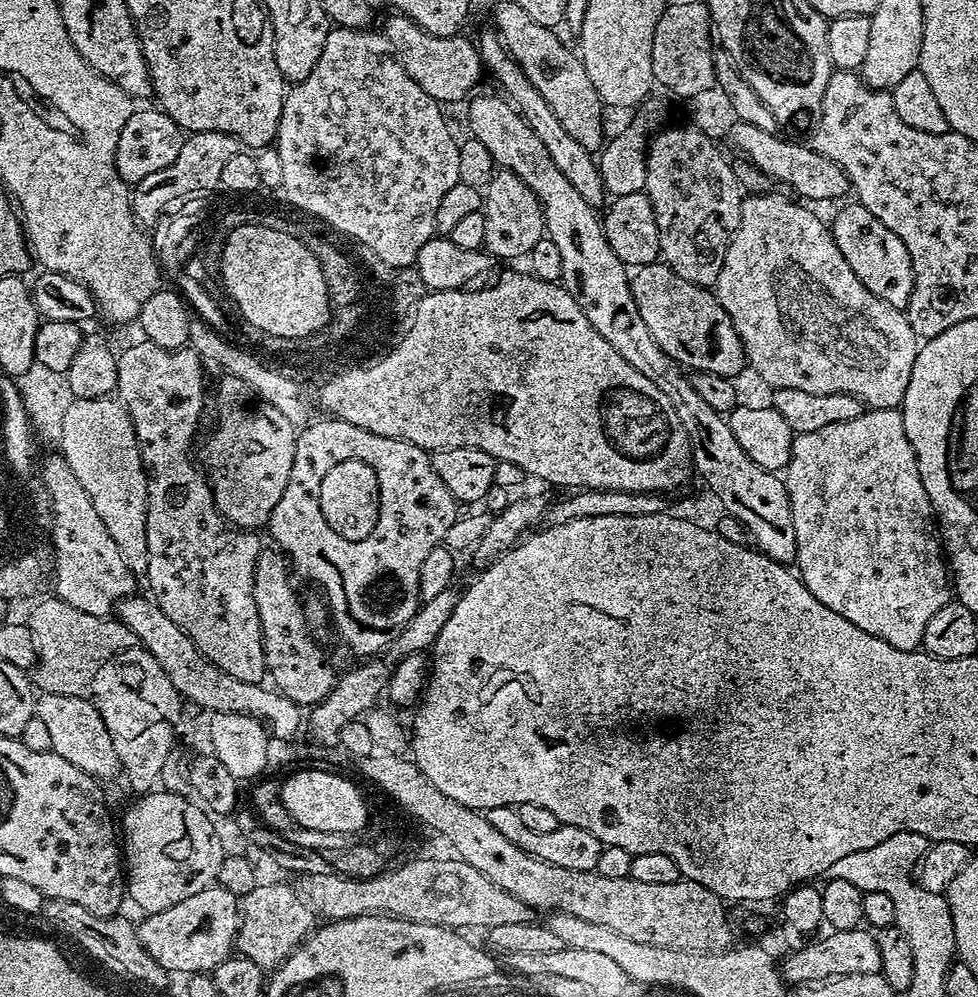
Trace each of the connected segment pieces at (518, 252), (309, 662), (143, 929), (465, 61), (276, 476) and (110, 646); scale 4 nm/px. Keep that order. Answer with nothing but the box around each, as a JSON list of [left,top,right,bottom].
[[482,170,545,261],[254,551,338,706],[138,886,240,974],[382,13,484,104],[198,374,298,530],[26,596,139,697]]

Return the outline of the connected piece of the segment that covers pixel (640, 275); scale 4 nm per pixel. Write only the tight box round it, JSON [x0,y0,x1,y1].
[632,262,746,378]

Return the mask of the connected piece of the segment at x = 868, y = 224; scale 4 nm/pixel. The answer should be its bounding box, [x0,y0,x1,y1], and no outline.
[830,202,914,309]

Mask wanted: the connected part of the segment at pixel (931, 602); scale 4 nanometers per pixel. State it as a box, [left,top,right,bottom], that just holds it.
[782,408,954,652]

